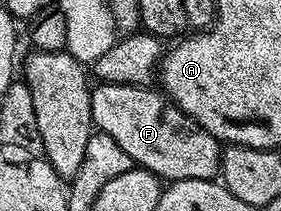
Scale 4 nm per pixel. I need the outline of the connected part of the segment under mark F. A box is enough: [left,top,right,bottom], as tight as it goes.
[90,83,223,182]

